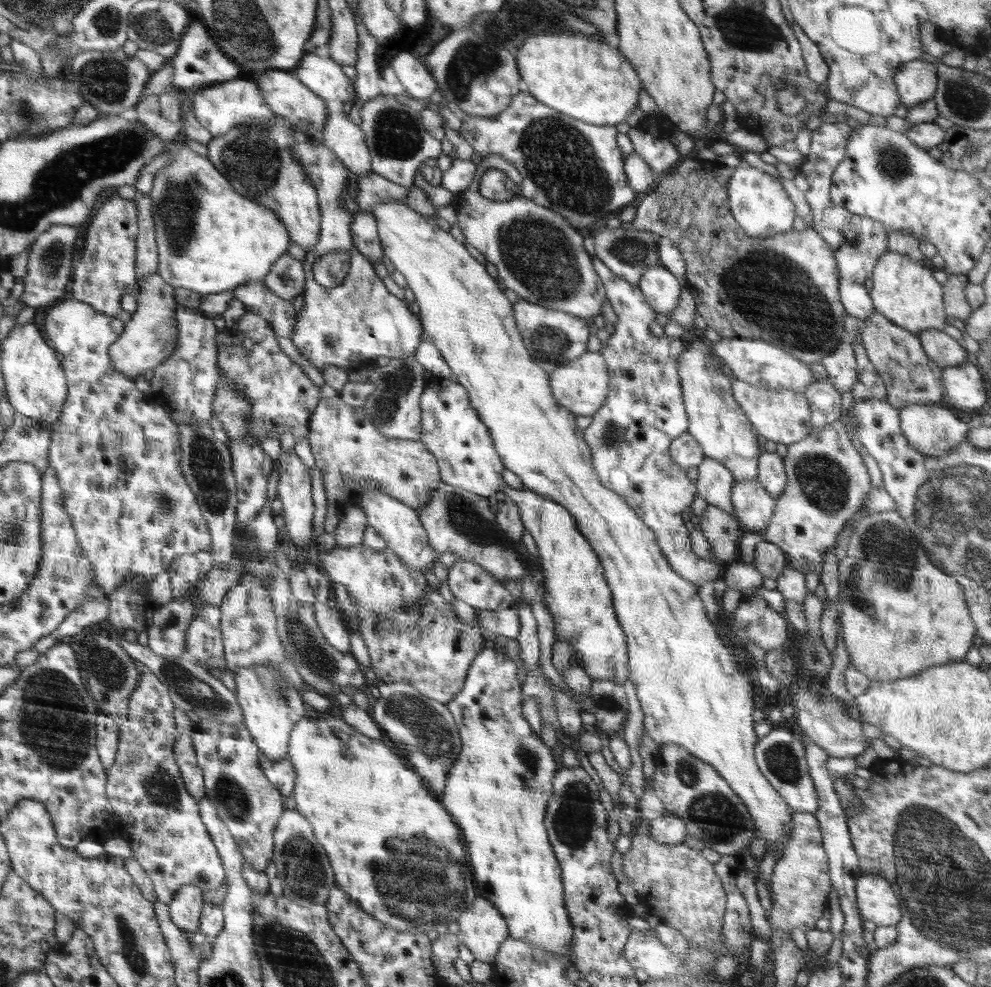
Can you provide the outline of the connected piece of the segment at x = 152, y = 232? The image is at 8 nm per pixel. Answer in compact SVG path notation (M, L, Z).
M138 193L138 196L135 198L136 204L137 200L142 200L142 234L137 236L137 282L142 282L146 280L150 274L156 274L158 272L158 253L157 253L157 244L156 244L156 228L154 228L154 218L152 218L152 200L150 200L150 194L141 194Z

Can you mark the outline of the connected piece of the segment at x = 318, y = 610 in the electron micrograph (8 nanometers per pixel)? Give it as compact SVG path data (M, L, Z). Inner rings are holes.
M316 601L313 605L318 628L323 632L325 641L341 653L349 653L349 632L344 626L342 612L324 602Z

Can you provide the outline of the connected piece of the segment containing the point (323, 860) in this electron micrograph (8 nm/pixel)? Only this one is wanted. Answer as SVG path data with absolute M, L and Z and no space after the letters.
M284 809L273 834L273 858L278 870L276 889L291 902L302 906L322 904L328 900L335 877L322 845L312 834L312 826L296 809Z

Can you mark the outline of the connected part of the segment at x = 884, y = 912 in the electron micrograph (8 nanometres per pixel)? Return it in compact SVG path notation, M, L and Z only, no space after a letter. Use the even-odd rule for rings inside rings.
M863 875L855 885L859 914L878 927L896 926L901 922L899 898L888 880L878 875Z

